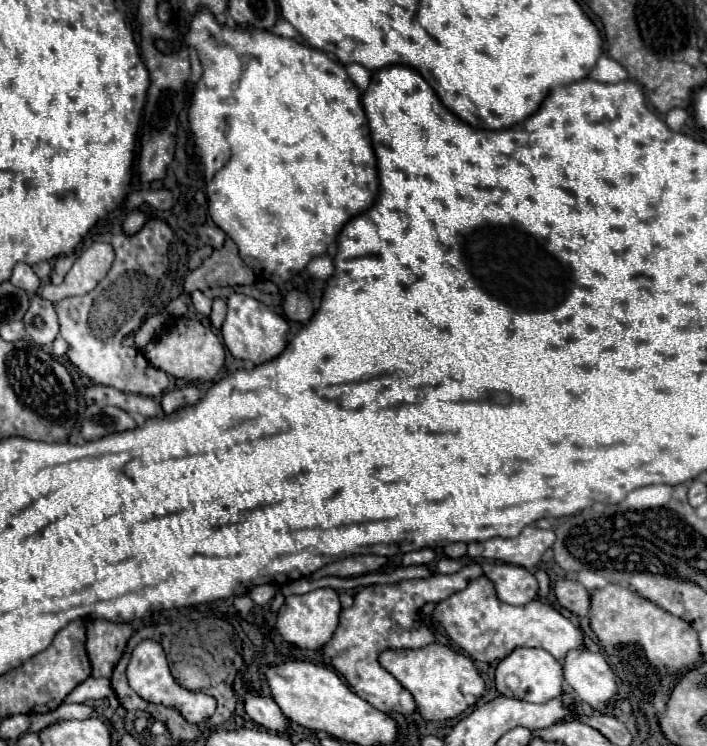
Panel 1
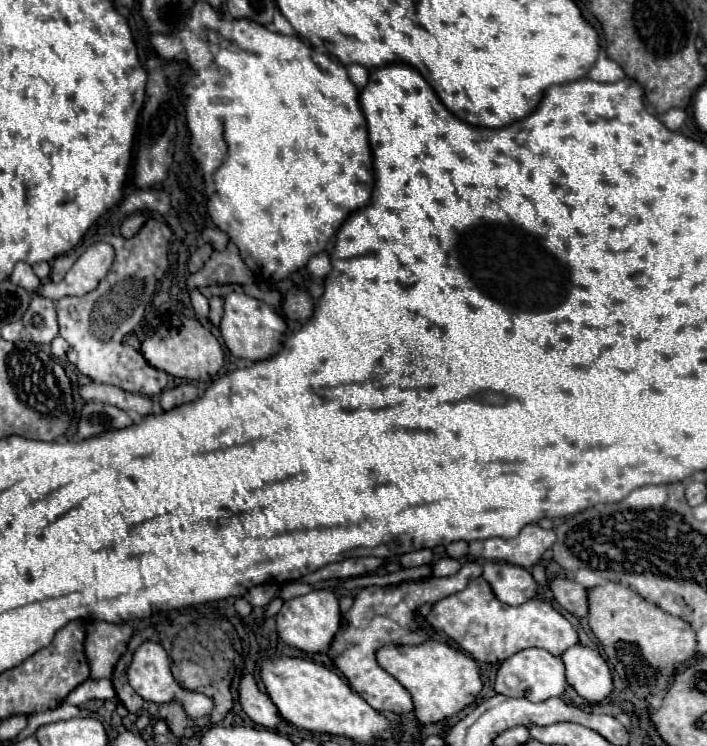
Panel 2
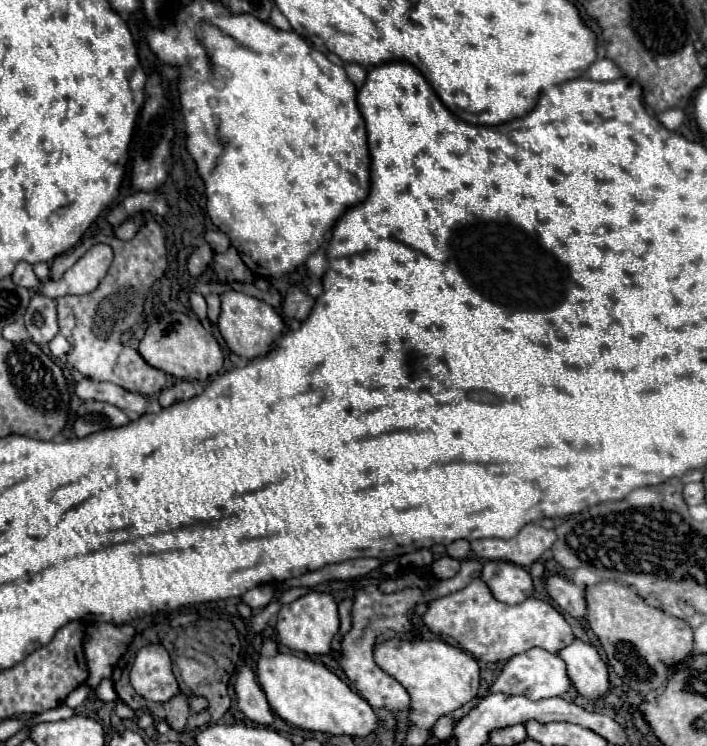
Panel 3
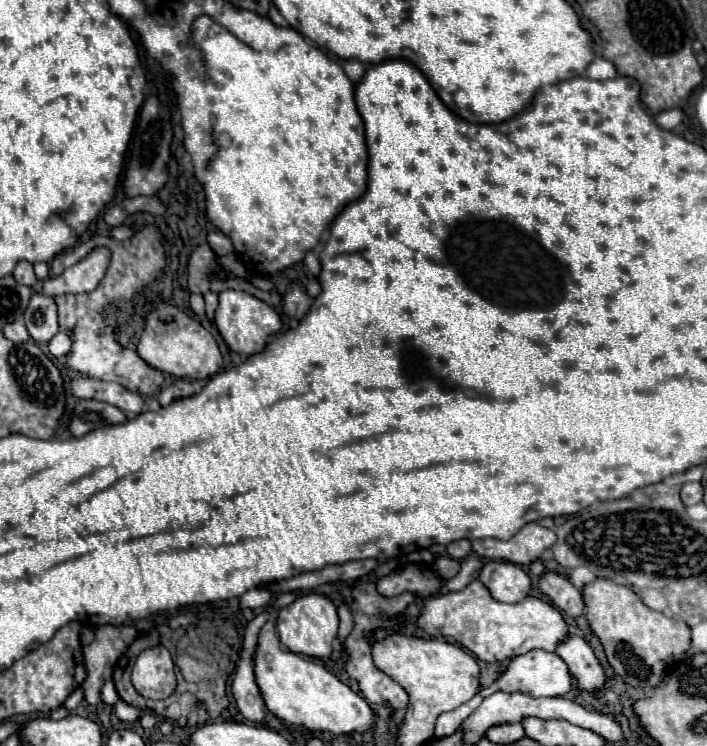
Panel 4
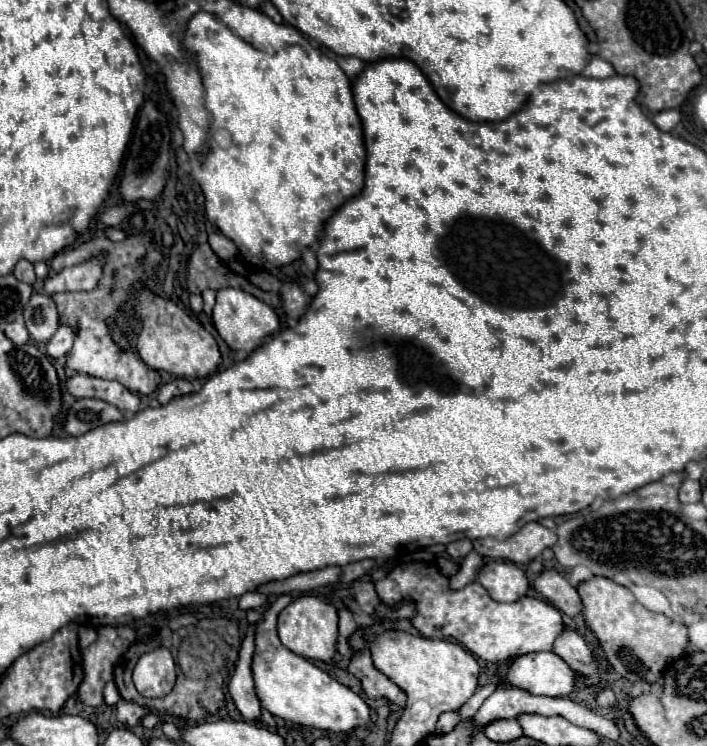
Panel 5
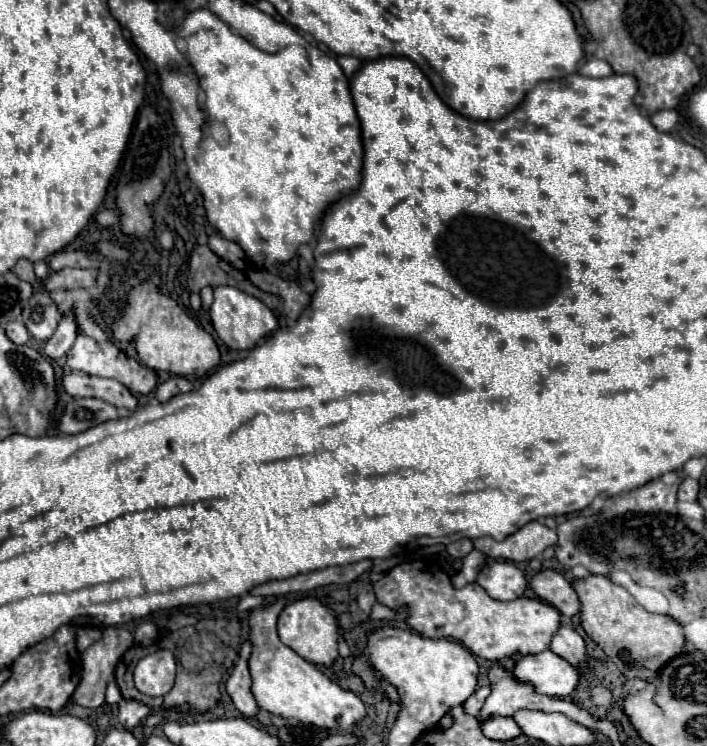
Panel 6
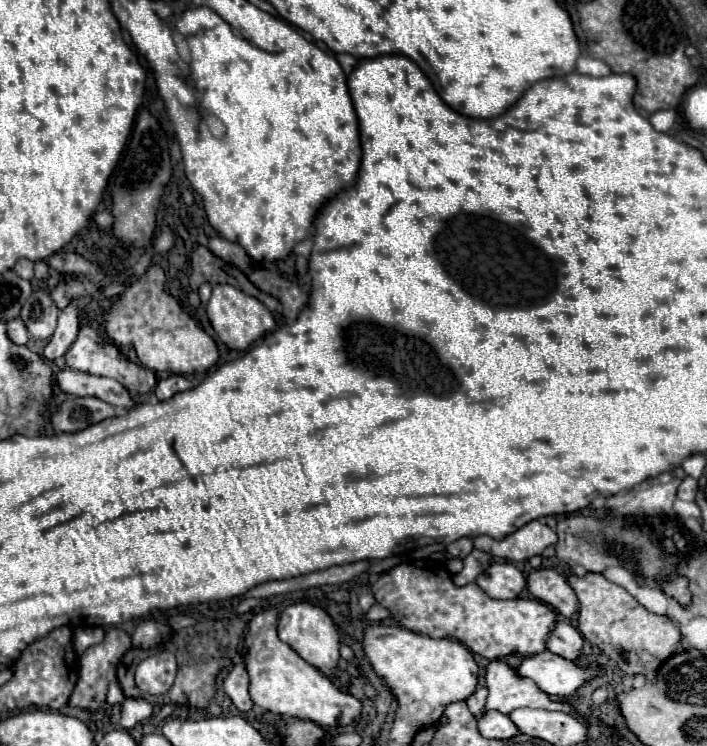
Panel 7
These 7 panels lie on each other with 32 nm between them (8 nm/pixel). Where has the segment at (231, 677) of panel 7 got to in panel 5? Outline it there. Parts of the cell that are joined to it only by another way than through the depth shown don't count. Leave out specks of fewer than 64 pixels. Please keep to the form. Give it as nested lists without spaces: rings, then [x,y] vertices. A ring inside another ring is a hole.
[[[250,626],[244,642],[242,642],[242,656],[236,664],[236,670],[228,682],[228,692],[246,720],[258,720],[260,716],[260,700],[254,692],[254,680],[250,670],[250,660],[254,654],[254,626]]]

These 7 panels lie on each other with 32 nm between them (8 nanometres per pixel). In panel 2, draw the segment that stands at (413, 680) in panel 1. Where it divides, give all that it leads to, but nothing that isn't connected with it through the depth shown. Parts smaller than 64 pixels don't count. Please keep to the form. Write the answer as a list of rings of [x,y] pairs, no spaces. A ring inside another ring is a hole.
[[[428,640],[418,646],[386,644],[378,648],[376,660],[380,668],[392,674],[410,692],[414,702],[414,716],[422,726],[446,720],[462,712],[466,706],[470,706],[476,700],[476,696],[482,690],[482,680],[476,660],[444,642]]]

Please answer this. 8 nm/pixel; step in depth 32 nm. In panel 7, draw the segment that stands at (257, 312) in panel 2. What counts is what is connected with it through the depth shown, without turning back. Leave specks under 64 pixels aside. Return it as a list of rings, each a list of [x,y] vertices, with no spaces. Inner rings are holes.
[[[216,284],[212,288],[210,302],[206,304],[206,314],[216,336],[228,348],[234,348],[234,350],[246,350],[248,346],[252,346],[256,340],[260,340],[266,332],[274,330],[276,326],[270,310],[262,302],[258,302],[254,296],[248,296],[230,284]]]

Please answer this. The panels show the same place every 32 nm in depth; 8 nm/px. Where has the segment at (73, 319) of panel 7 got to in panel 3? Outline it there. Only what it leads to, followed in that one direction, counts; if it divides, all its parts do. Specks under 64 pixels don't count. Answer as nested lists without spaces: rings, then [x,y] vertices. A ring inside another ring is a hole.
[[[56,334],[56,336],[50,340],[48,346],[50,346],[52,356],[56,356],[56,358],[64,356],[64,354],[70,350],[70,344],[68,344],[68,340],[66,340],[62,334]]]

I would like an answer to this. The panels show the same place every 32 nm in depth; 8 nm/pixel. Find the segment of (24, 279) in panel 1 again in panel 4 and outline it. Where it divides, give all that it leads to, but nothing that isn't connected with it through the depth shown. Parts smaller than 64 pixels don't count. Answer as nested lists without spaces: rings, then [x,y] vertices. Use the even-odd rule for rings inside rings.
[[[22,260],[22,262],[16,264],[12,276],[16,278],[16,282],[22,282],[22,284],[26,284],[26,286],[34,286],[36,280],[38,280],[36,274],[34,274],[34,270],[32,270],[32,264],[26,262],[26,260]]]

